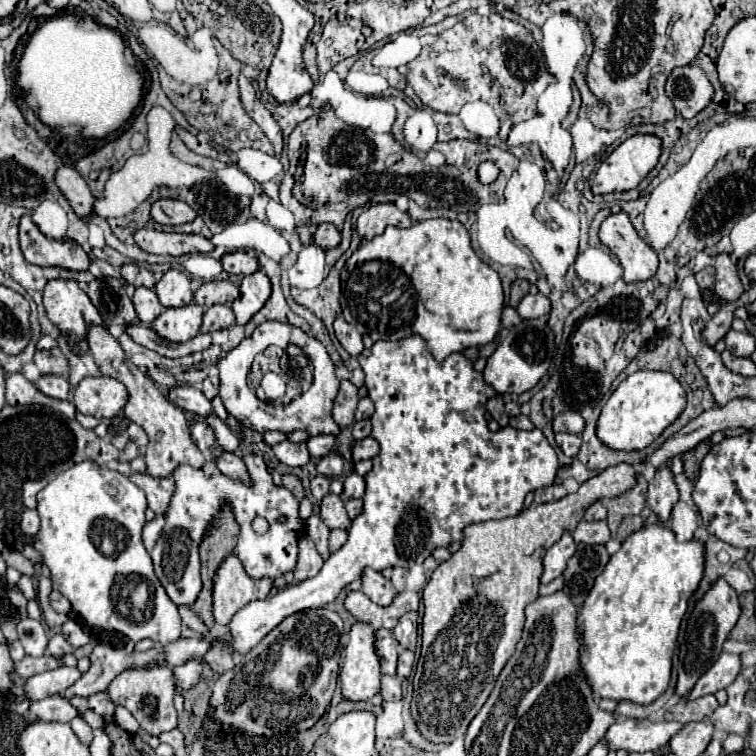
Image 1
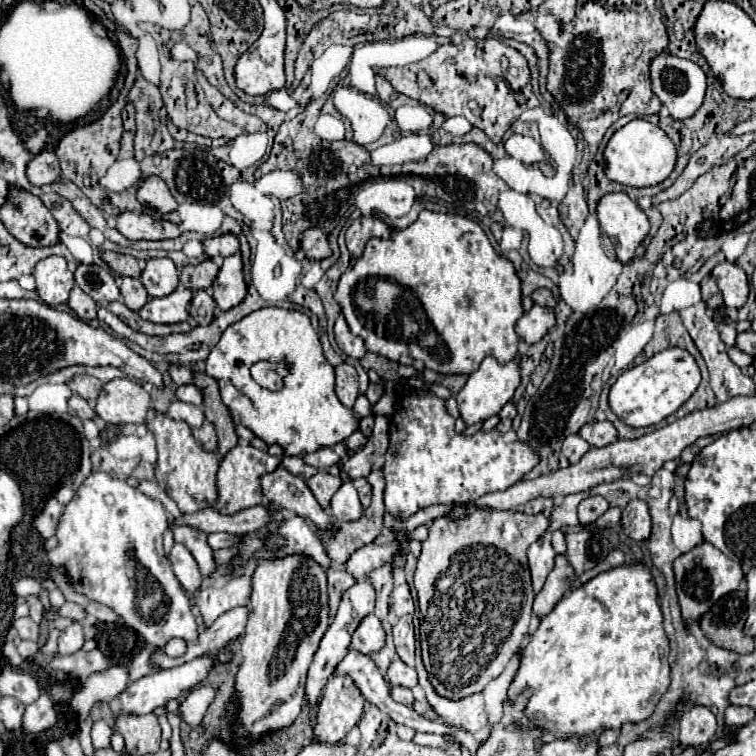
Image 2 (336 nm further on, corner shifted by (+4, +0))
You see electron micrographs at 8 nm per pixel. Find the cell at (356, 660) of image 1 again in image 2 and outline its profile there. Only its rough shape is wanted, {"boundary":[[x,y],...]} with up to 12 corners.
{"boundary":[[352,677],[324,687],[318,741],[338,743],[360,721],[364,697]]}

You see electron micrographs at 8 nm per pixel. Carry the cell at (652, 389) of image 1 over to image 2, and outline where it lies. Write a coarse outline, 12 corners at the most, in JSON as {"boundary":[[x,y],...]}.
{"boundary":[[680,347],[624,371],[610,409],[628,427],[676,413],[700,369]]}

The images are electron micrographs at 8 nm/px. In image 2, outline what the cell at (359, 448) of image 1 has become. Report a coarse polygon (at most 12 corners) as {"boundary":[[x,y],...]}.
{"boundary":[[376,417],[368,443],[342,469],[350,479],[366,477],[384,465],[388,419]]}

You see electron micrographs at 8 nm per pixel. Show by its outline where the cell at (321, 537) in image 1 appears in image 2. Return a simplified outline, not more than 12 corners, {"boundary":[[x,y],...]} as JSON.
{"boundary":[[330,567],[328,597],[330,617],[334,617],[342,595],[354,577],[344,567]]}

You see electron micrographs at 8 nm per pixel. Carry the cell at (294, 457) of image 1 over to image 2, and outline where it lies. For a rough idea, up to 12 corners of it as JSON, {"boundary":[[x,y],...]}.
{"boundary":[[346,445],[322,447],[304,455],[304,463],[326,471],[346,455]]}

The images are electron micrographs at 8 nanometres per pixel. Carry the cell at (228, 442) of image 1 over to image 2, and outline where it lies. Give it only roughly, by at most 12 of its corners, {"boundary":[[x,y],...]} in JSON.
{"boundary":[[194,385],[178,387],[180,401],[202,405],[202,393]]}

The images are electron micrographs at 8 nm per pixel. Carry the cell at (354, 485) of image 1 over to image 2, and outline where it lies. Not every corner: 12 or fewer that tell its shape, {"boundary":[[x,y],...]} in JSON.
{"boundary":[[352,481],[340,485],[330,509],[338,521],[354,521],[362,505]]}

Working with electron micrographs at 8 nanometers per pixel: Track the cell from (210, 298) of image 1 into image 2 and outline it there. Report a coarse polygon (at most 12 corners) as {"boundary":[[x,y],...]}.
{"boundary":[[212,259],[184,267],[180,283],[192,293],[210,289],[218,265]]}

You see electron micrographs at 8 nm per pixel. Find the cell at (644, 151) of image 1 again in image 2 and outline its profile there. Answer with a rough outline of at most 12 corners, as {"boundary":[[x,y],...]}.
{"boundary":[[632,119],[604,149],[608,179],[662,183],[676,145],[658,125]]}

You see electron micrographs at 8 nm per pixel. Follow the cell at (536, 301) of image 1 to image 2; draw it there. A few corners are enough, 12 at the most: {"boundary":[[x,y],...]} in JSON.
{"boundary":[[534,305],[516,323],[518,337],[534,345],[556,323],[550,307]]}

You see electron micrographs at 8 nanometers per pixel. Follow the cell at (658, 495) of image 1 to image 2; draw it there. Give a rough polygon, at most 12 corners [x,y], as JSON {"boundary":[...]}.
{"boundary":[[630,501],[622,525],[630,539],[648,539],[652,529],[648,503]]}

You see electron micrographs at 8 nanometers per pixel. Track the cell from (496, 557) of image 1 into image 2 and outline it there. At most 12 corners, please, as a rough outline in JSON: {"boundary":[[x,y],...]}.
{"boundary":[[550,515],[434,519],[414,587],[434,691],[480,693],[528,633]]}

